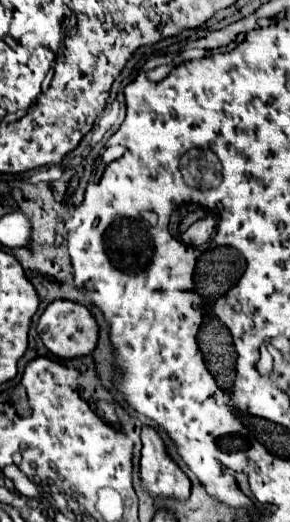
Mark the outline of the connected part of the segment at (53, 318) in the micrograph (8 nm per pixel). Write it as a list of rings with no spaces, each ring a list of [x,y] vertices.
[[[55,300],[47,306],[47,310],[41,314],[39,324],[37,324],[37,332],[43,340],[43,344],[61,358],[75,358],[75,356],[85,356],[91,354],[97,346],[99,340],[99,324],[93,318],[93,314],[71,300]]]

